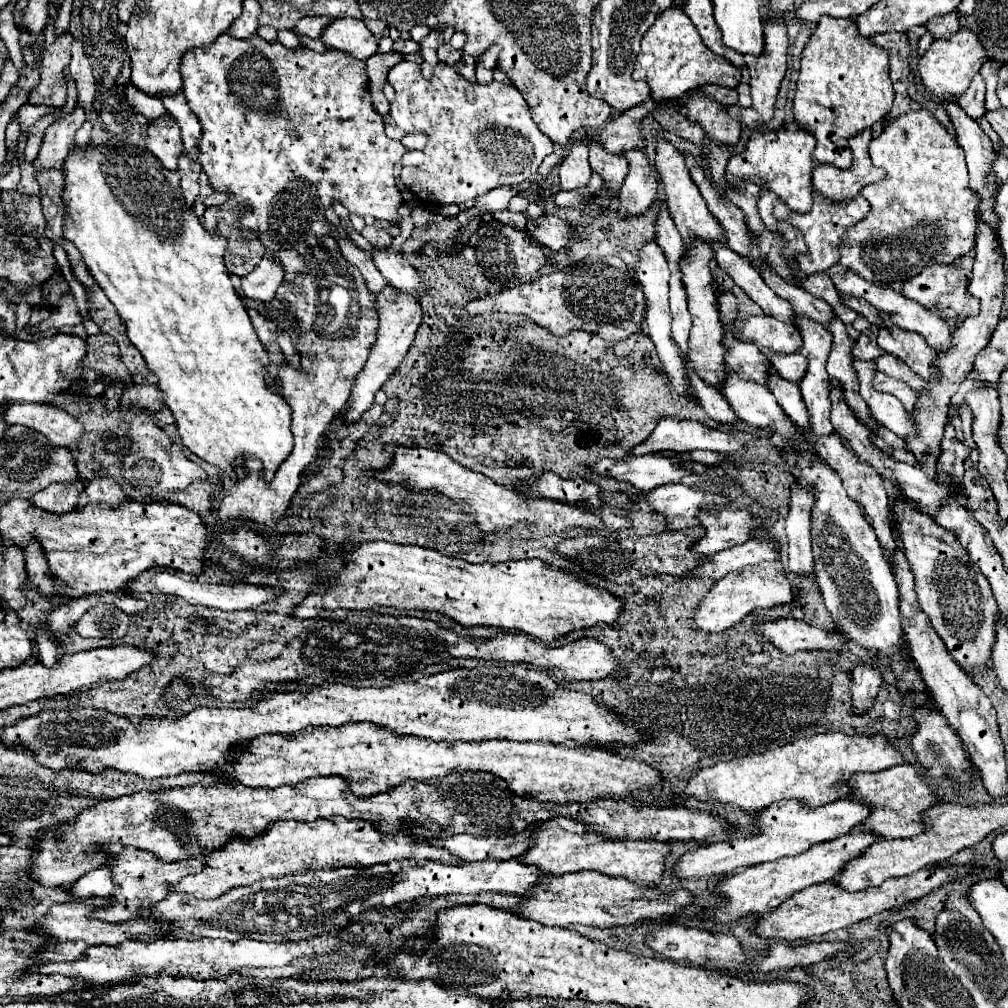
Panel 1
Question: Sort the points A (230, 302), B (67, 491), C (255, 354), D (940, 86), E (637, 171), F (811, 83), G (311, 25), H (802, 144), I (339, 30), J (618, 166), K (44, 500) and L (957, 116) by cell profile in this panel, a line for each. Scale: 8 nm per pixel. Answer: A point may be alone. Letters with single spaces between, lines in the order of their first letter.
A C
B K
D
E
F
G
H
I
J
L

